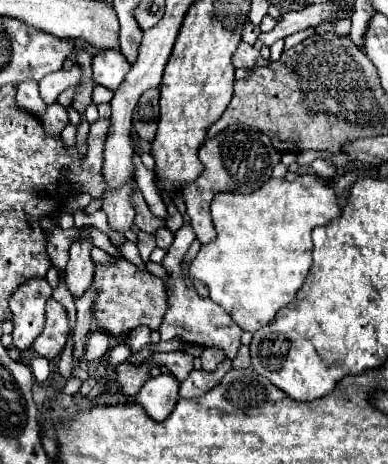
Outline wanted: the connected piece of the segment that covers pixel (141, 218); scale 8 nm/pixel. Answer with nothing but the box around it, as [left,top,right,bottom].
[133,191,165,235]

